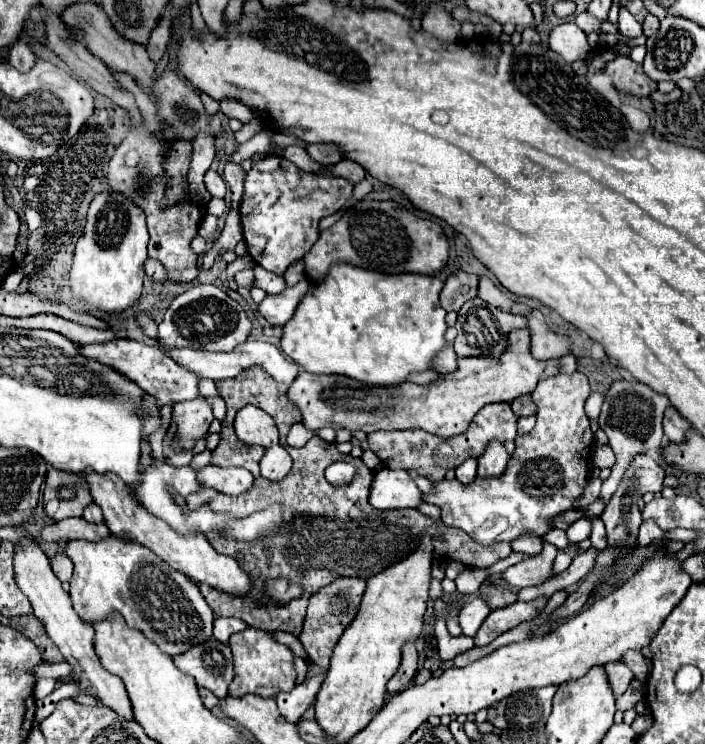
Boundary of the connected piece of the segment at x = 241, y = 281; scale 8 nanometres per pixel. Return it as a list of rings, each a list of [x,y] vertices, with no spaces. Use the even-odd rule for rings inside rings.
[[[242,269],[234,275],[234,281],[238,287],[252,287],[254,285],[254,273],[252,269]]]

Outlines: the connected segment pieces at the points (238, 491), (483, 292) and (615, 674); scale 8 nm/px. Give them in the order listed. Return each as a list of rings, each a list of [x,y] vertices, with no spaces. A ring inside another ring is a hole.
[[[206,465],[200,469],[200,483],[214,487],[226,495],[242,495],[254,483],[254,477],[246,469],[224,469],[216,465]]]
[[[482,277],[480,279],[480,285],[478,285],[478,297],[494,307],[498,307],[500,311],[510,311],[510,307],[514,305],[514,301],[502,291],[498,289],[488,277]]]
[[[614,661],[614,663],[606,663],[604,665],[604,671],[608,675],[608,683],[612,687],[612,693],[614,697],[618,699],[630,685],[630,681],[634,679],[632,671],[622,663],[622,661]]]

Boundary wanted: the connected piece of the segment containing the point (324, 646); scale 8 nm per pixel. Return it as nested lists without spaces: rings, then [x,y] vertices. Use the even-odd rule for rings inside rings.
[[[340,577],[340,579],[332,581],[328,587],[320,589],[318,593],[314,593],[310,597],[308,615],[306,615],[304,629],[298,635],[298,639],[304,645],[304,651],[308,653],[310,661],[316,663],[320,669],[328,669],[334,645],[342,637],[348,623],[354,619],[354,615],[358,611],[358,605],[360,605],[360,599],[364,595],[364,589],[366,589],[366,581],[356,579],[356,577]]]

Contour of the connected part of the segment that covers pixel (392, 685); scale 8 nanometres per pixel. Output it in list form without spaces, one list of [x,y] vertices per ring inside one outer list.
[[[408,643],[408,645],[404,645],[402,651],[404,651],[404,655],[402,655],[400,669],[388,681],[388,695],[396,695],[402,689],[410,687],[410,683],[412,683],[416,671],[418,671],[418,653],[416,653],[416,647],[412,643]]]

